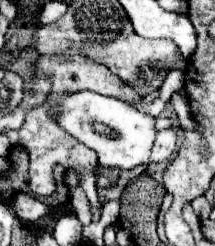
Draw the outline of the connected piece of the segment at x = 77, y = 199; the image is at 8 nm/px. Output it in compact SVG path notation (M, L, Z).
M81 186L71 190L71 206L73 206L77 218L81 220L81 224L91 224L91 204Z

